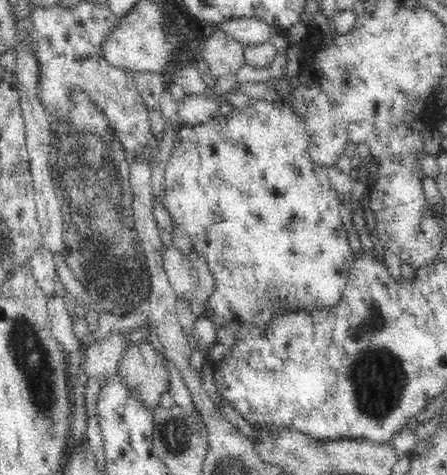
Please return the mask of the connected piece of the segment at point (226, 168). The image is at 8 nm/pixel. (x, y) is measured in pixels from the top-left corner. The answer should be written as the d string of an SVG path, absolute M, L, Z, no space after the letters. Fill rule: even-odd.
M279 98L273 100L252 99L245 108L233 109L231 116L224 116L217 112L213 118L202 122L198 125L183 125L176 130L174 146L171 156L168 159L163 174L163 183L161 184L160 201L163 207L171 215L173 222L183 228L193 243L193 253L197 254L200 259L204 259L212 272L214 278L214 291L207 299L204 317L208 317L217 327L217 341L219 347L224 349L237 342L237 332L246 323L255 323L257 327L263 328L265 324L274 318L278 307L286 305L311 307L311 306L333 306L339 302L342 292L346 287L350 266L355 261L355 254L349 246L348 233L350 228L343 223L340 216L337 191L329 179L329 170L327 167L319 168L316 162L312 161L309 150L310 140L307 123L296 110L288 99ZM277 295L280 301L273 301Z

